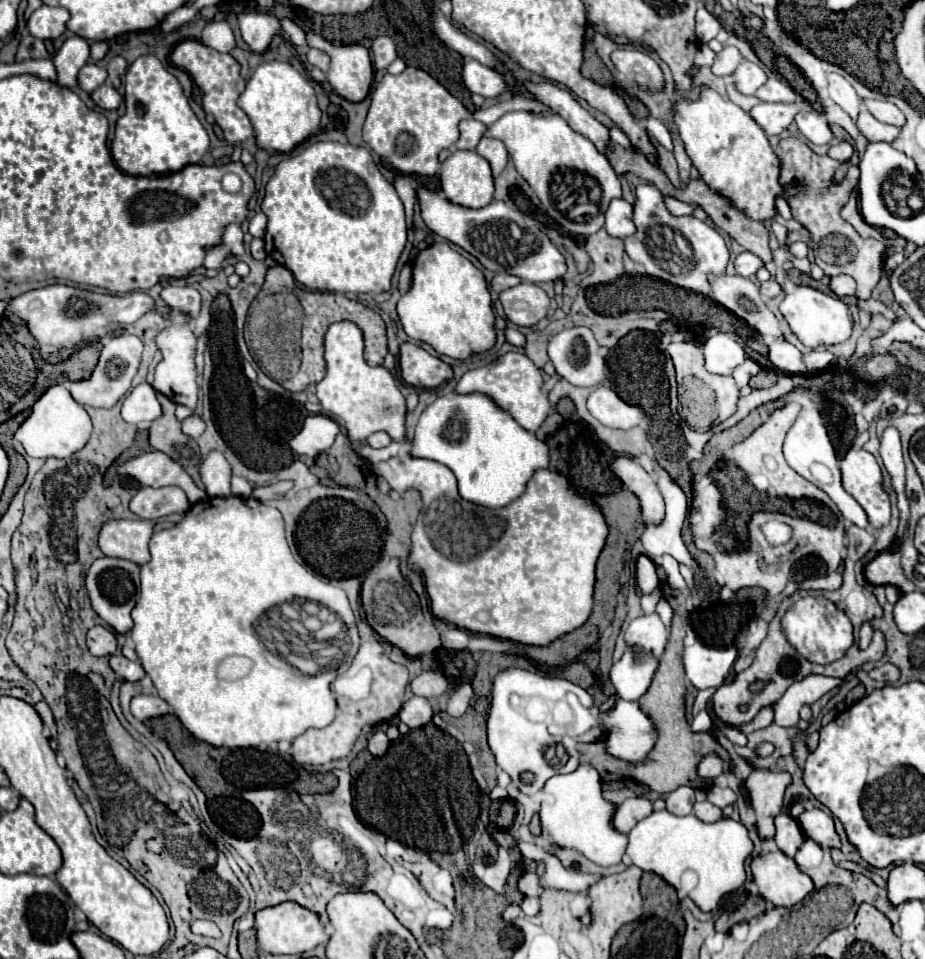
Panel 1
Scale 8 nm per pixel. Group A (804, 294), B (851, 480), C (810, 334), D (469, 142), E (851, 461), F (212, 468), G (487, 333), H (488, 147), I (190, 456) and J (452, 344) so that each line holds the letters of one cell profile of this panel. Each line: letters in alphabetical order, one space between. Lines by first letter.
A C
B E
D
F
G J
H
I

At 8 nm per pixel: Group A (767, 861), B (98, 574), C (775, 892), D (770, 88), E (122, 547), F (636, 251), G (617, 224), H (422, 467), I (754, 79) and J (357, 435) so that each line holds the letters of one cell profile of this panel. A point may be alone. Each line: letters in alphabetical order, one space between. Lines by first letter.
A C
B
D
E
F
G
H
I
J

